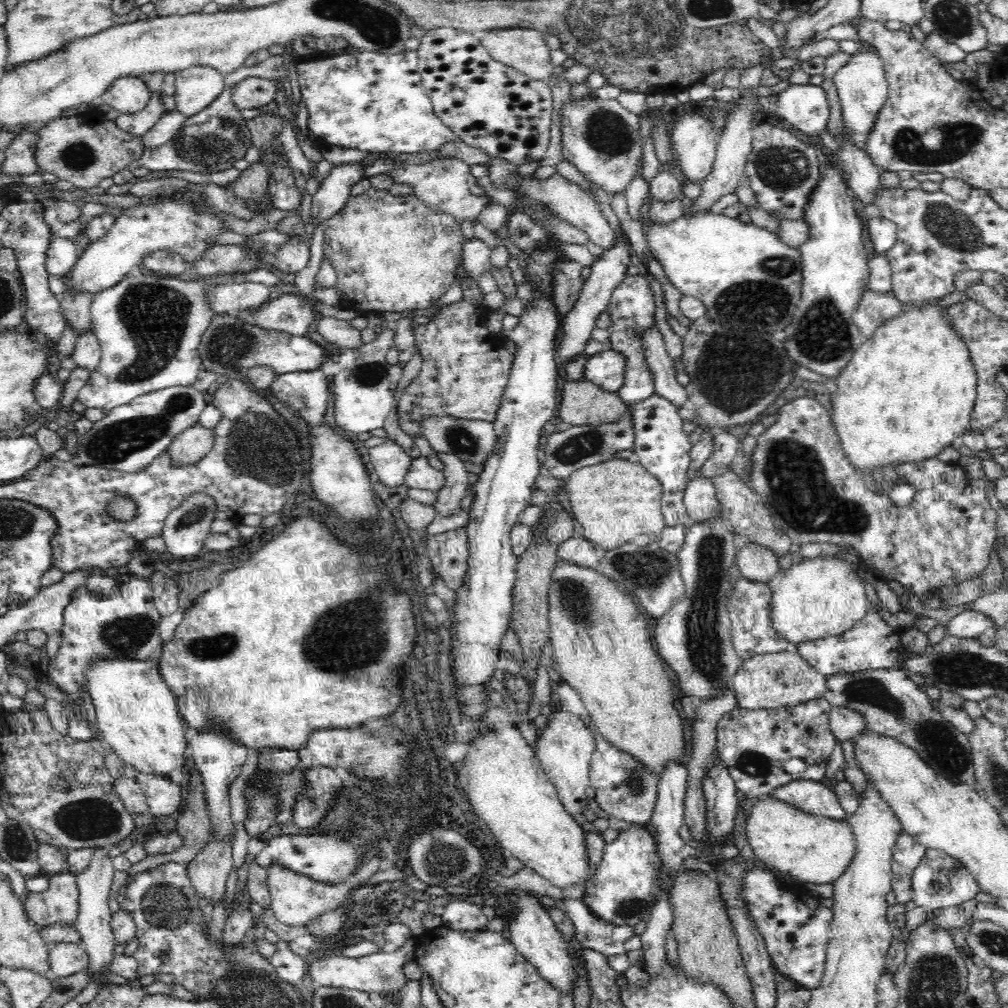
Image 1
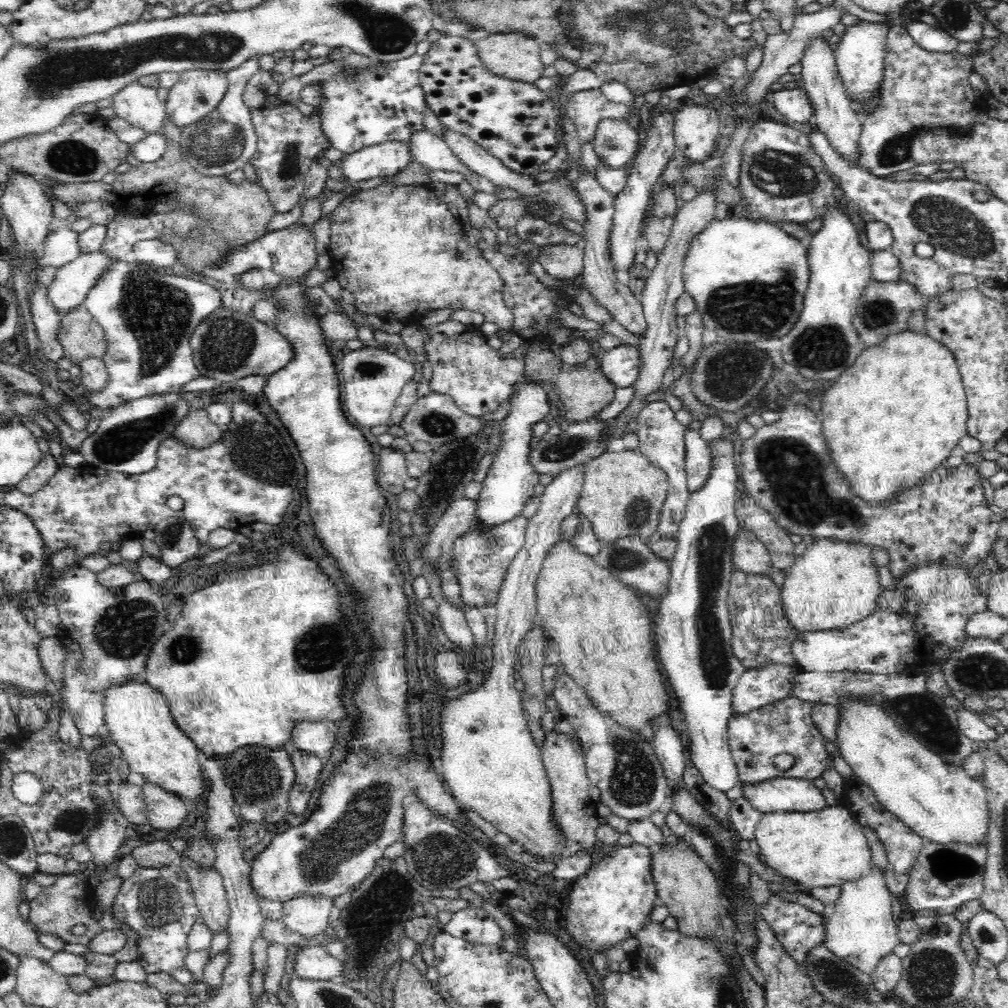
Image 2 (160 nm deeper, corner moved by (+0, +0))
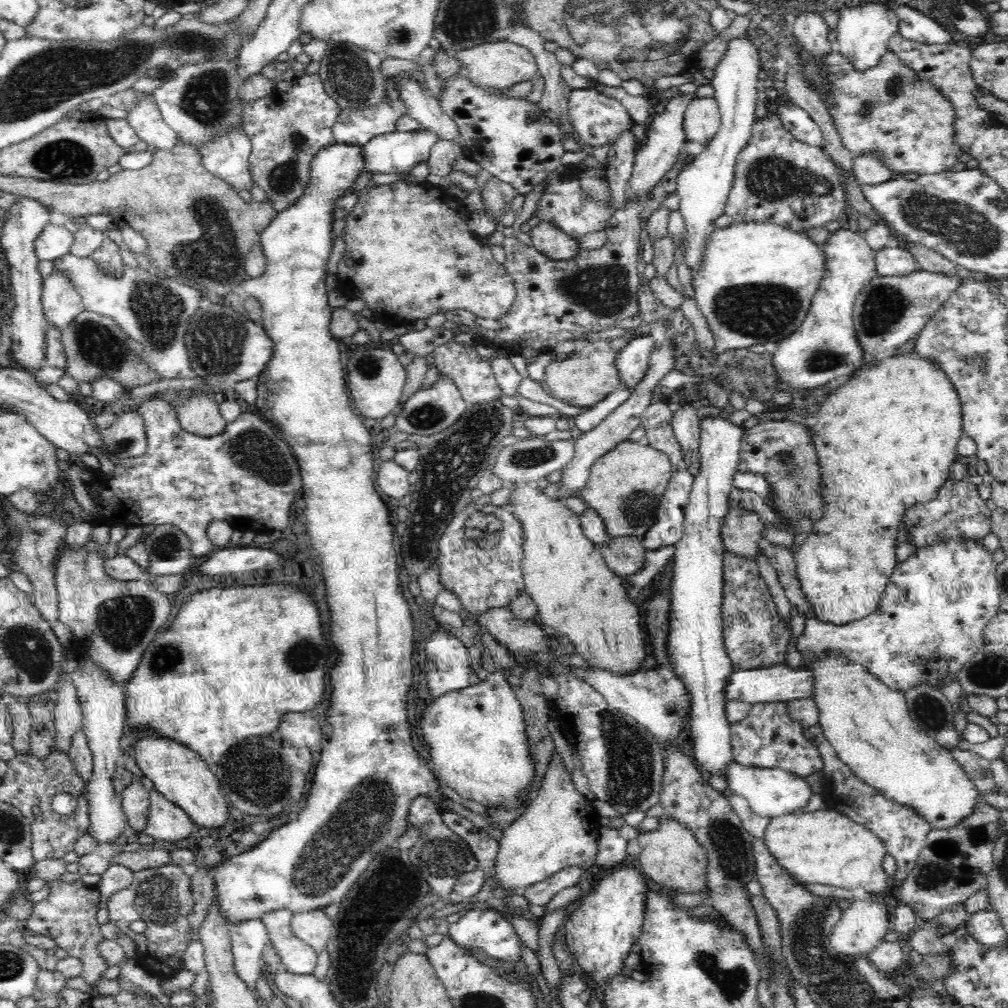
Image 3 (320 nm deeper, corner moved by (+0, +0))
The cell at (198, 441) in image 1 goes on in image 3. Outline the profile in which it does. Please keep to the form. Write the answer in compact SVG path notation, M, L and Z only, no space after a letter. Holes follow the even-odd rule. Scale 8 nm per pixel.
M208 394L194 395L183 402L182 406L175 404L174 410L179 426L192 435L211 437L220 434L227 425L218 402L212 400Z

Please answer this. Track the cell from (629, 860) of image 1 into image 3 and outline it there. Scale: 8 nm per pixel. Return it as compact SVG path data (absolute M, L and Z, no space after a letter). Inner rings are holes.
M616 866L612 874L606 874L578 904L578 908L563 921L568 948L576 956L576 962L596 984L606 983L608 978L621 977L624 960L630 948L641 935L645 904L650 887L634 866Z

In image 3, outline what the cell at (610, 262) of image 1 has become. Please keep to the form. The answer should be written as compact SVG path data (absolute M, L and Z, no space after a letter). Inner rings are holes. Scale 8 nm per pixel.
M674 94L670 95L665 101L665 109L662 113L656 114L651 119L650 124L646 128L646 141L638 148L633 163L633 171L629 178L630 185L626 189L626 198L646 199L648 194L652 192L653 187L658 184L660 178L668 172L678 160L678 154L687 142L686 135L683 134L683 117L688 103L695 99L695 94Z

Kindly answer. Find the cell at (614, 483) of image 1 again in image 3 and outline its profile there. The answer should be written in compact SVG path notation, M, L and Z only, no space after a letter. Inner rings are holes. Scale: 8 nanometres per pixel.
M629 439L619 442L612 450L600 455L590 467L590 474L583 487L578 492L587 508L596 511L603 520L606 534L609 537L634 536L642 538L650 527L654 526L655 515L658 512L659 500L667 489L672 467L670 459L660 451L654 450L650 445L633 442Z

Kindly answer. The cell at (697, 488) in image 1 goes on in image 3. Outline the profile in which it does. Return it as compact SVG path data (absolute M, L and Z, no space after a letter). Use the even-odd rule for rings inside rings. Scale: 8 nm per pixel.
M688 401L676 410L672 418L674 436L677 437L682 447L683 457L688 465L688 470L694 477L699 475L701 458L699 455L700 420L697 409L688 404Z

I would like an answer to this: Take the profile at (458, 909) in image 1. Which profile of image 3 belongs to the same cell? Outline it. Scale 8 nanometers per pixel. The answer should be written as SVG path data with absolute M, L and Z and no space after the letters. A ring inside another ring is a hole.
M470 909L464 912L456 923L449 924L449 934L456 943L462 944L462 946L482 948L488 956L509 961L510 964L516 964L522 958L523 942L516 934L514 925L494 909Z

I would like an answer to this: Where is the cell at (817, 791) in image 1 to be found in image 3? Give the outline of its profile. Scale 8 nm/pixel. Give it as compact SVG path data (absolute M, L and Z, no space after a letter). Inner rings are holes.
M730 764L727 769L730 790L737 796L746 799L751 811L768 820L802 812L813 795L810 786L803 777L796 776L781 769L755 770L744 768L742 764Z

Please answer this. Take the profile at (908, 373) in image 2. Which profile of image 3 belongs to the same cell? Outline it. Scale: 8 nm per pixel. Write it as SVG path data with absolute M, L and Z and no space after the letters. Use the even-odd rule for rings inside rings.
M904 354L904 356L894 356L894 358L884 357L882 362L866 370L856 370L856 376L852 374L848 382L844 382L834 392L828 393L817 408L820 410L820 419L813 426L815 434L813 443L822 468L822 484L826 484L826 500L830 500L830 512L826 512L826 520L818 520L818 524L814 524L812 532L809 533L812 536L806 537L806 541L800 546L800 550L794 553L794 556L800 587L806 599L812 604L815 618L823 623L843 625L860 620L879 608L886 584L898 563L896 558L898 531L895 530L895 526L901 522L905 510L910 505L918 501L930 500L938 492L939 486L952 477L951 467L957 461L956 456L958 456L957 444L964 436L962 404L957 389L953 387L952 380L940 364L921 355Z

